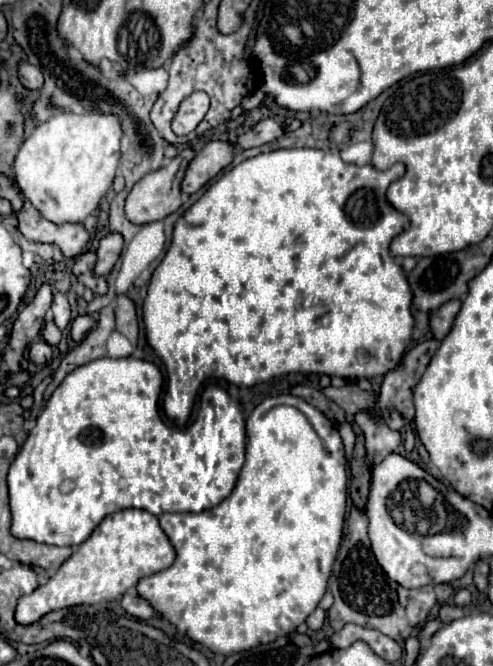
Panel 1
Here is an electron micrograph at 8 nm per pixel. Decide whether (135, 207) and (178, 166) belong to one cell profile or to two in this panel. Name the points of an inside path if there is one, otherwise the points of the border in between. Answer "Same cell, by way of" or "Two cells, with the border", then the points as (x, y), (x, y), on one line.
Same cell, by way of (170, 173)

